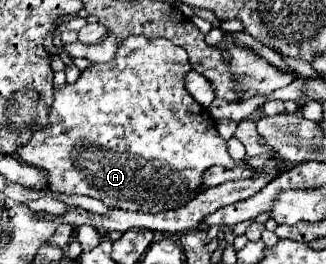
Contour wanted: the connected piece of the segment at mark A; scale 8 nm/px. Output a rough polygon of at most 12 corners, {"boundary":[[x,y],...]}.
{"boundary":[[126,37],[16,159],[160,213],[228,155],[186,51]]}

